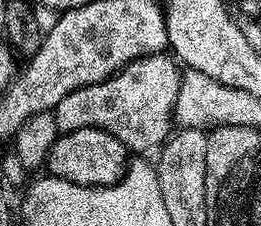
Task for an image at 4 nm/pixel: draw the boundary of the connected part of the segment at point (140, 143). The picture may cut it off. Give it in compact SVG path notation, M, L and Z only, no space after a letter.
M166 52L154 53L129 63L101 83L69 91L69 95L65 95L65 99L61 99L53 111L55 122L60 134L81 128L97 128L115 136L129 151L155 151L173 132L180 84L181 69L176 58Z

